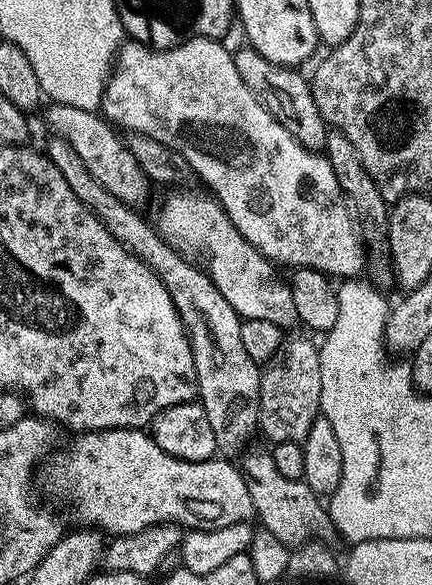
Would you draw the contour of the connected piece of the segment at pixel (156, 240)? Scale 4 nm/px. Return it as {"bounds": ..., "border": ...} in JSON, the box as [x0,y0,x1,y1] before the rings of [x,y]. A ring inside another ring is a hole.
{"bounds":[44,136,262,457],"border":[[[51,136],[49,140],[50,142],[44,146],[44,152],[56,167],[56,171],[60,171],[60,175],[64,175],[68,187],[72,187],[72,192],[76,194],[76,199],[80,199],[80,203],[84,203],[84,207],[92,210],[100,219],[100,223],[104,223],[104,227],[108,227],[110,234],[127,251],[141,259],[162,280],[168,295],[172,295],[172,301],[176,303],[176,311],[184,323],[186,334],[190,336],[192,359],[196,363],[196,375],[198,376],[197,400],[204,407],[204,415],[208,415],[208,423],[212,426],[212,431],[216,435],[218,453],[226,457],[237,456],[249,444],[252,433],[257,432],[259,426],[260,383],[262,382],[262,369],[259,362],[252,359],[246,348],[244,348],[241,331],[243,318],[238,316],[238,312],[234,310],[232,303],[228,303],[228,299],[224,299],[224,295],[220,295],[216,283],[212,283],[209,272],[203,271],[201,268],[198,270],[193,265],[193,263],[195,264],[193,260],[187,259],[168,243],[164,243],[164,239],[158,234],[157,228],[151,222],[149,225],[138,214],[141,212],[137,208],[125,205],[123,201],[116,199],[116,195],[112,195],[112,191],[104,191],[104,187],[100,187],[100,183],[96,183],[92,171],[88,171],[88,167],[84,167],[80,155],[76,155],[76,151],[72,151],[72,147],[68,147],[68,143],[64,138]]]}

